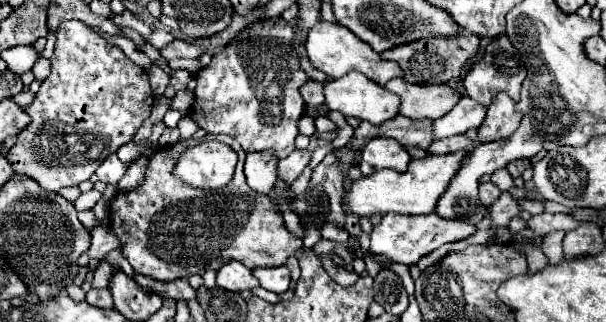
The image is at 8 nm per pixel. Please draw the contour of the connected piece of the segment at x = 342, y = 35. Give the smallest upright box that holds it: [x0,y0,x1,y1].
[305,21,403,85]

